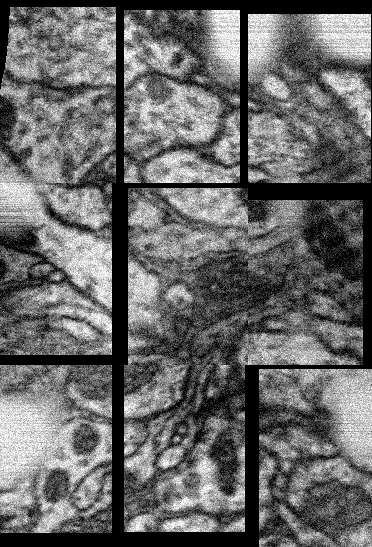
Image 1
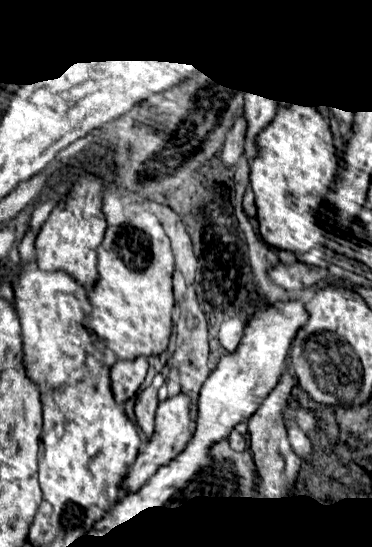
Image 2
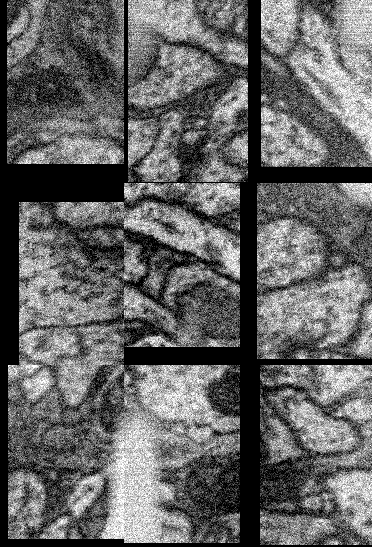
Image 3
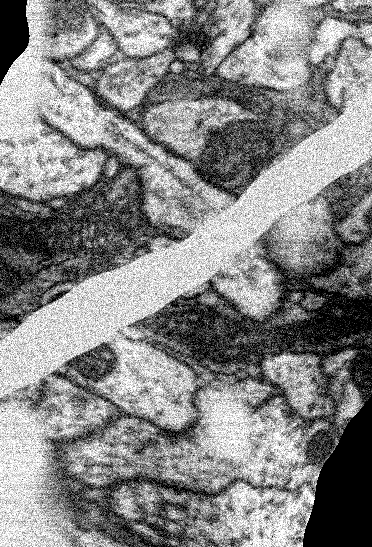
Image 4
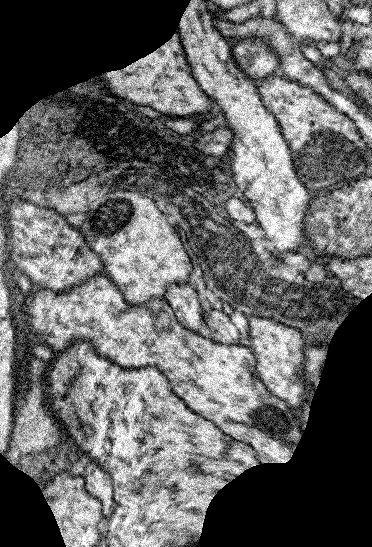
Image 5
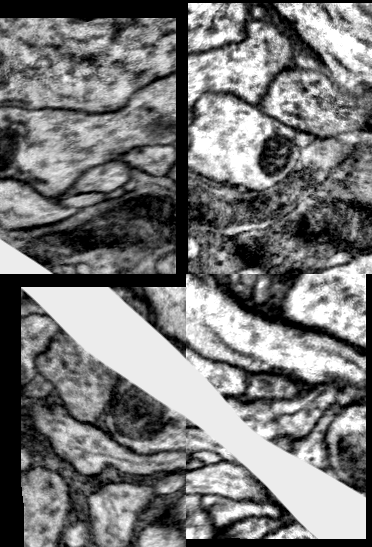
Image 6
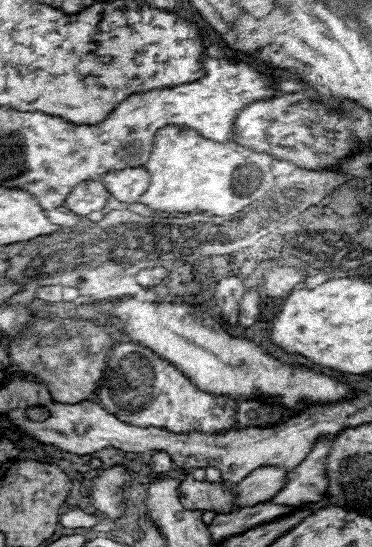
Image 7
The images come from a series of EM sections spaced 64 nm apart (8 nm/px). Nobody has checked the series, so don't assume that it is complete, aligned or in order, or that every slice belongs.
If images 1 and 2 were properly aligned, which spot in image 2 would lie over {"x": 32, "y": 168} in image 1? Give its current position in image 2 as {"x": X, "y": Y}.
{"x": 114, "y": 488}

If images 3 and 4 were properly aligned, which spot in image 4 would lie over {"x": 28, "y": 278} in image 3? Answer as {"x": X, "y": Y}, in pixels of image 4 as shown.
{"x": 290, "y": 545}

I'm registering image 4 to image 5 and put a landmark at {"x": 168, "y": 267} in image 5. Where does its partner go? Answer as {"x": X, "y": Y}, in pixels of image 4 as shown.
{"x": 172, "y": 385}

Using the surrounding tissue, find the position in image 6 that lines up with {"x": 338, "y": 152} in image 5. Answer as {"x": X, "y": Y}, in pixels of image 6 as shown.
{"x": 132, "y": 424}

